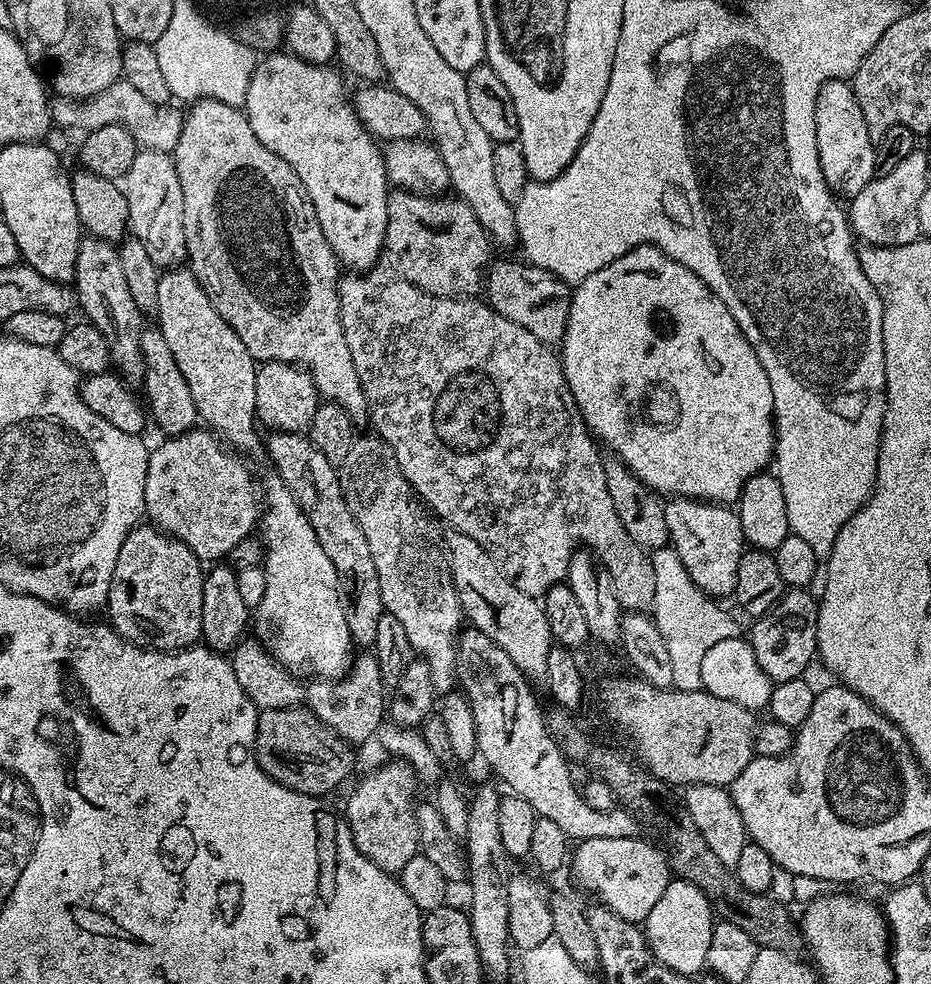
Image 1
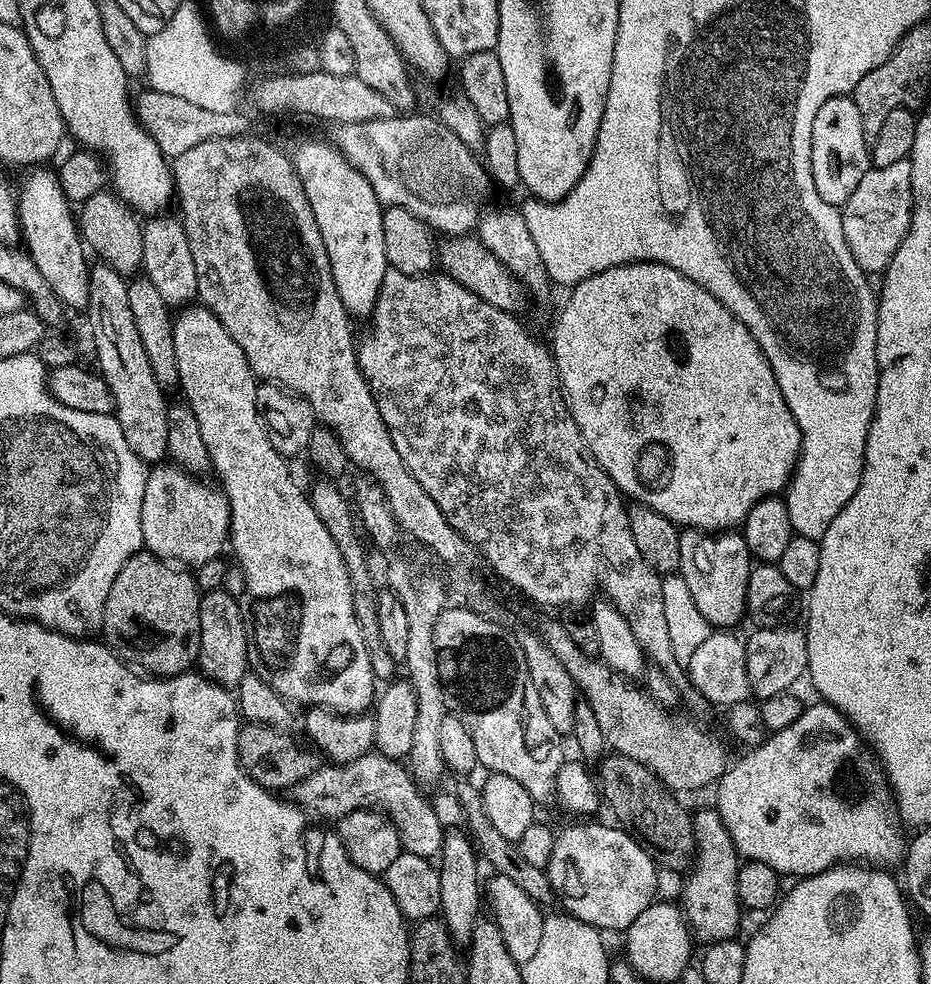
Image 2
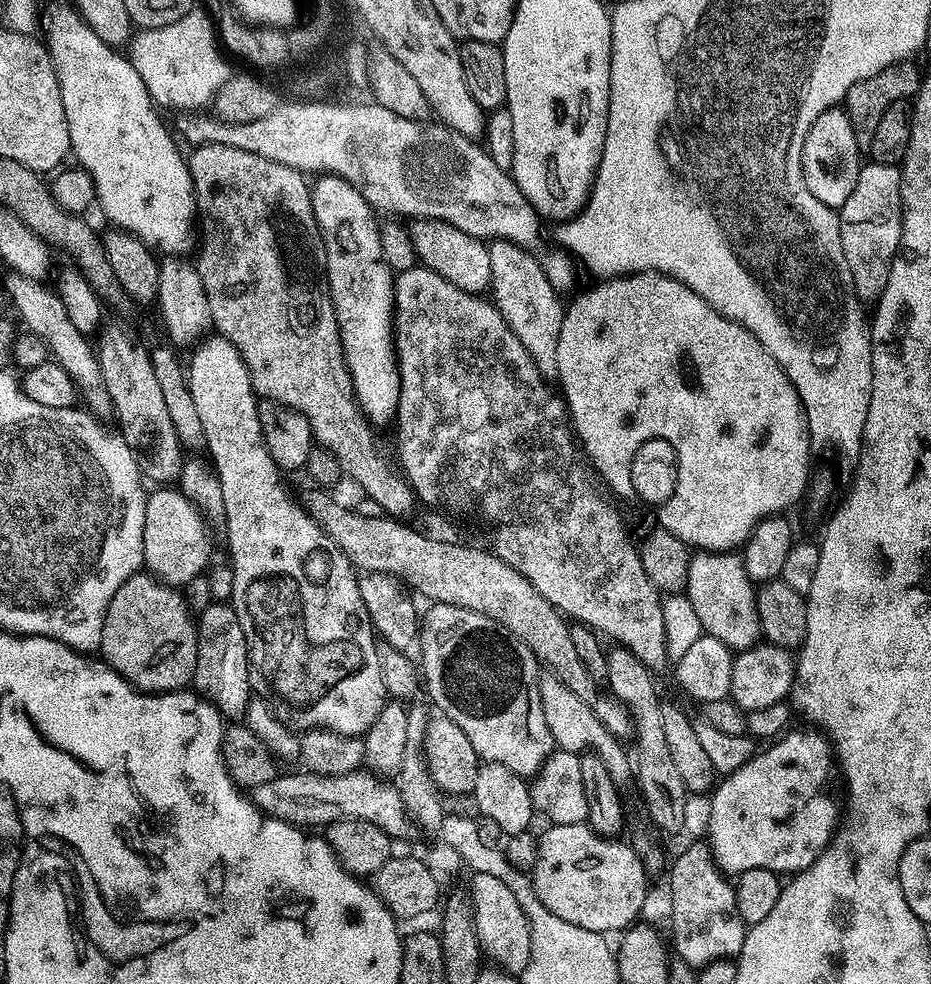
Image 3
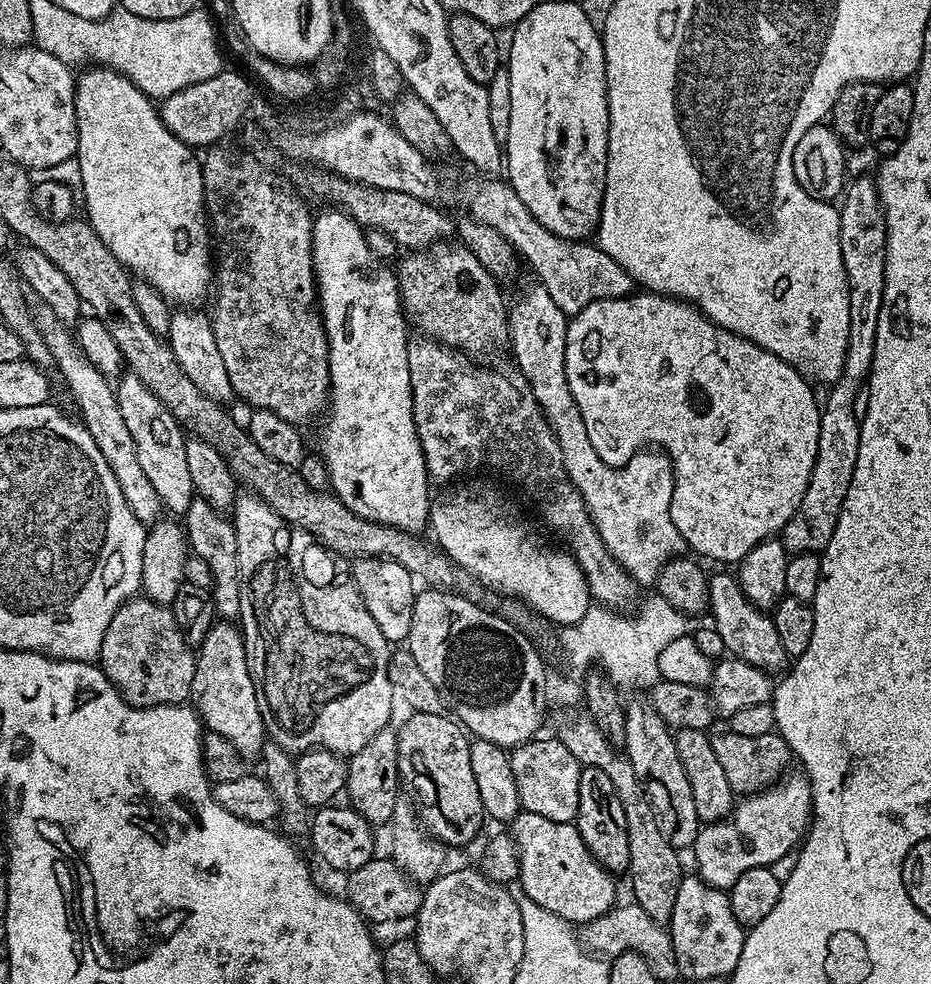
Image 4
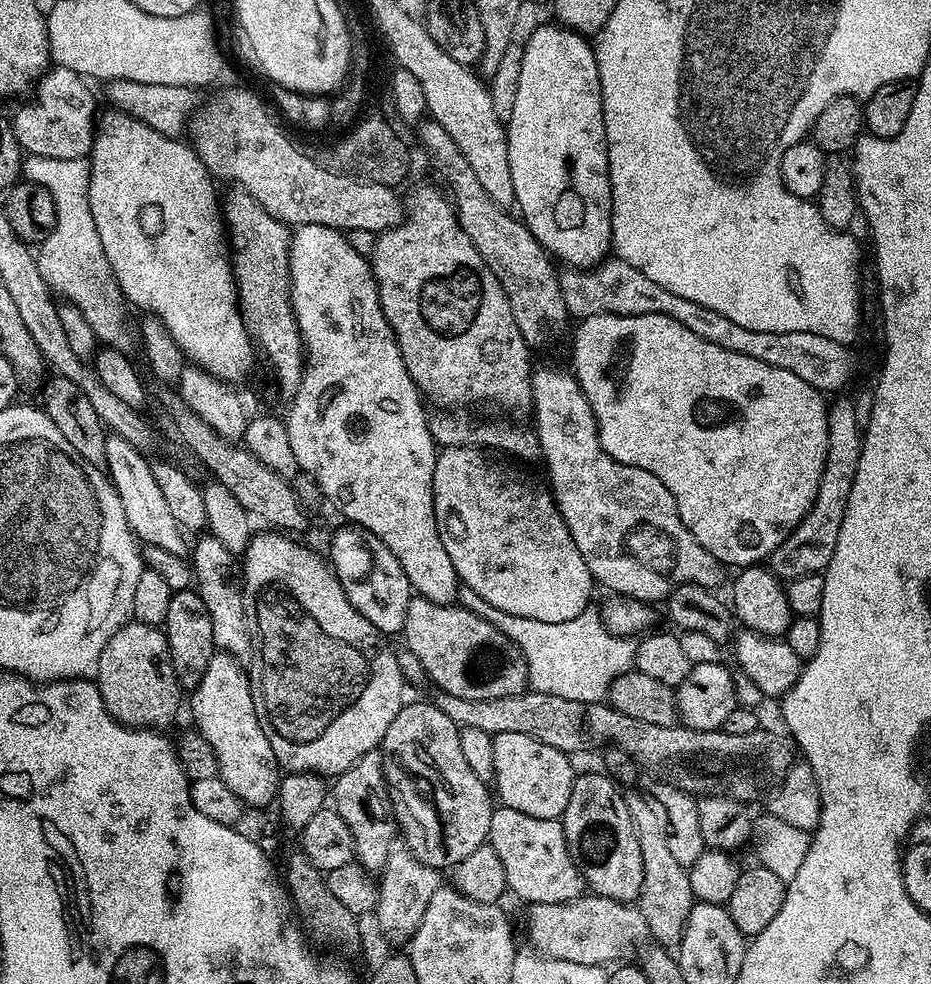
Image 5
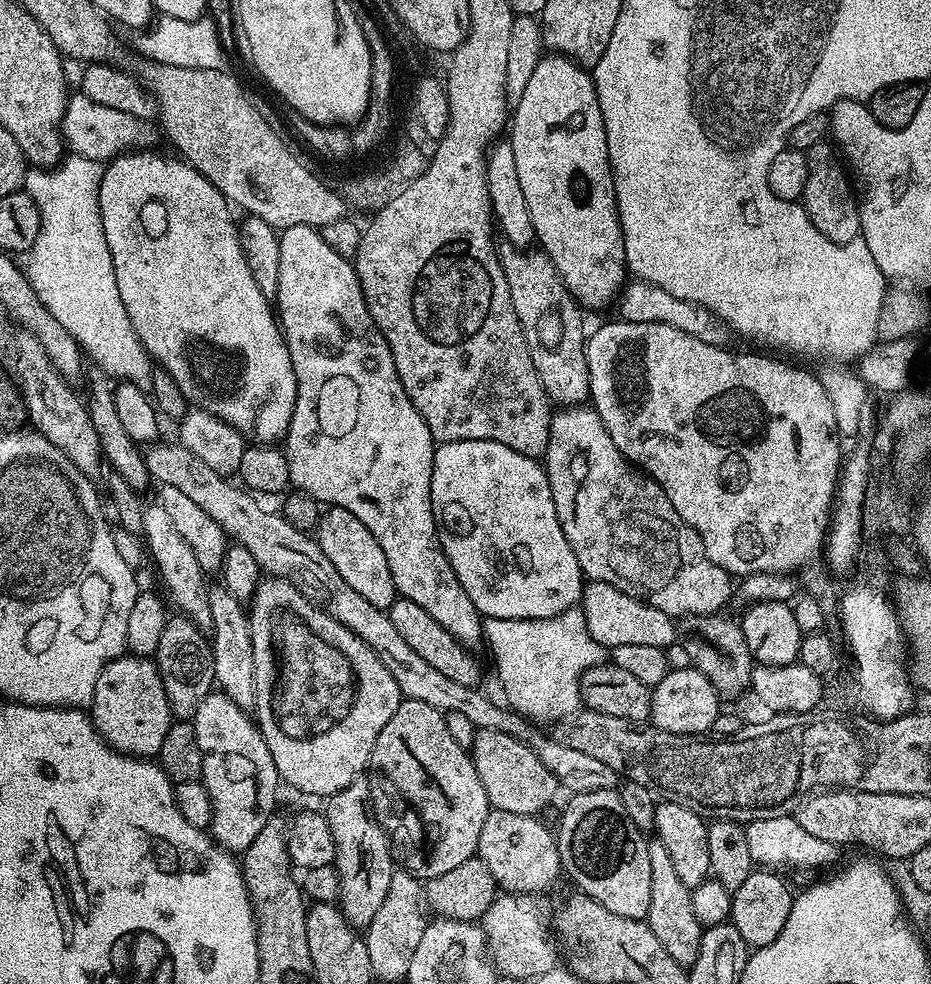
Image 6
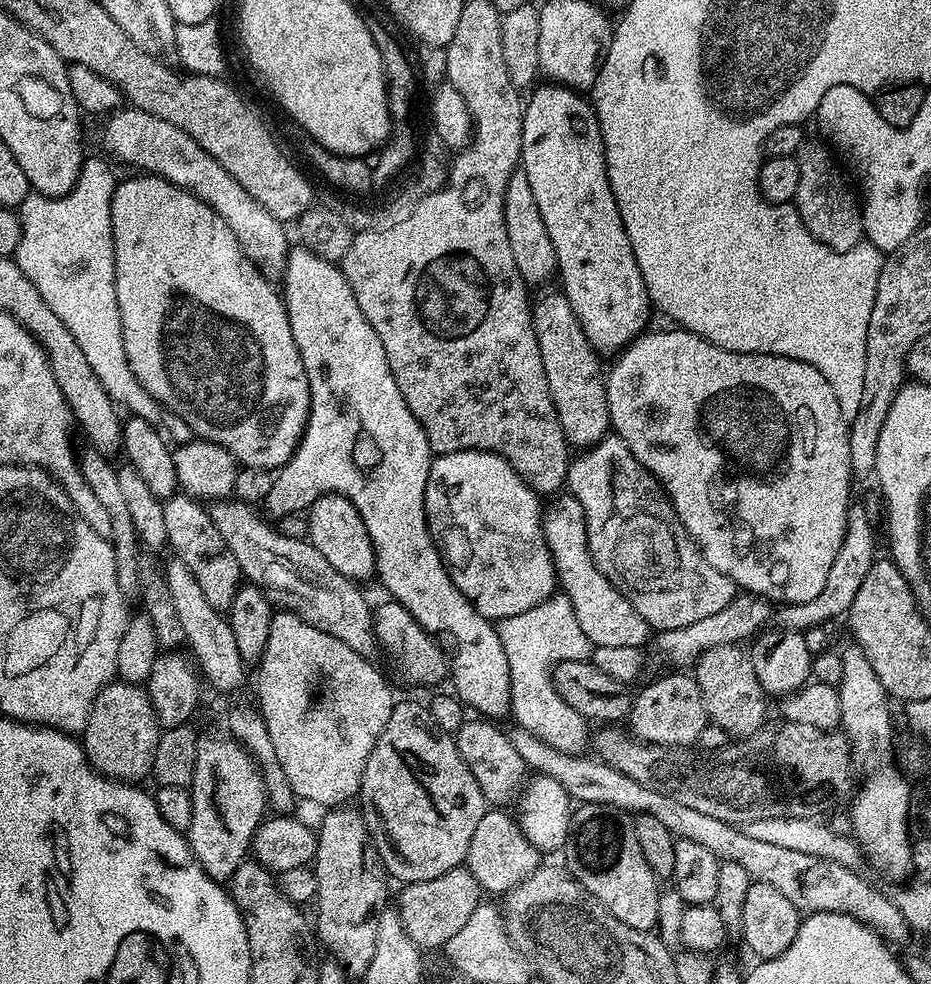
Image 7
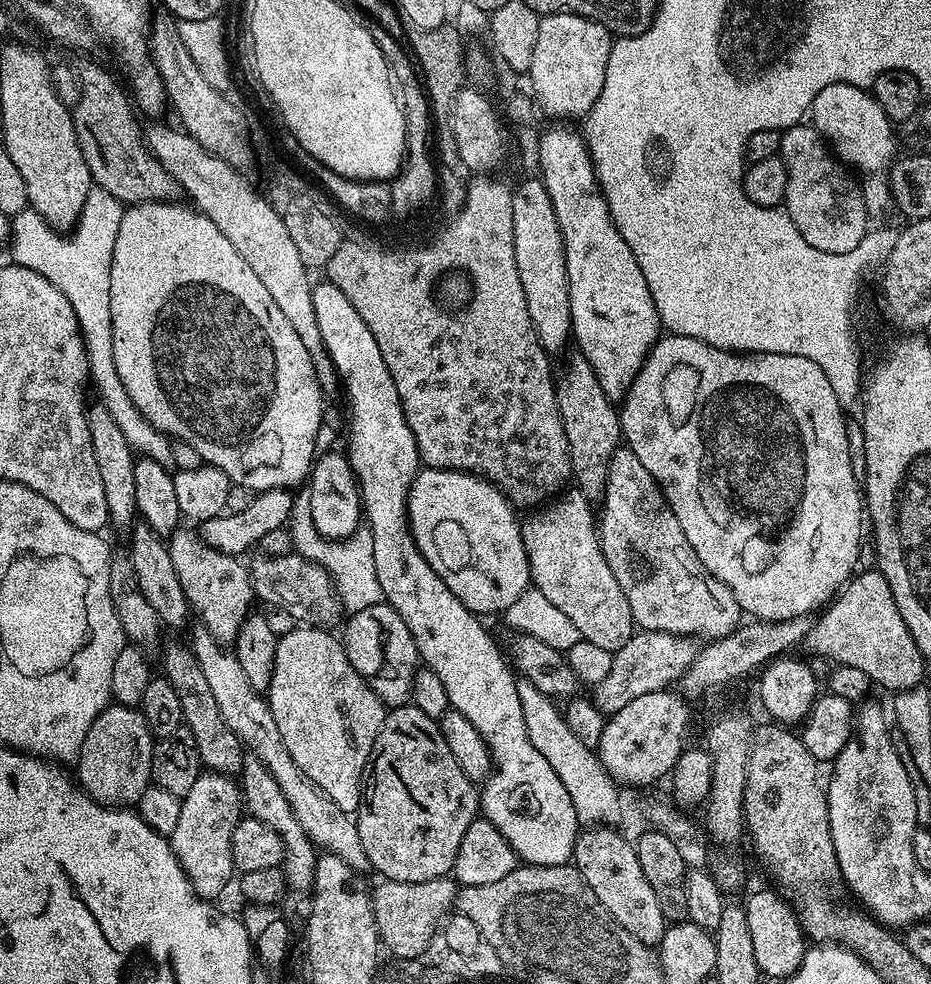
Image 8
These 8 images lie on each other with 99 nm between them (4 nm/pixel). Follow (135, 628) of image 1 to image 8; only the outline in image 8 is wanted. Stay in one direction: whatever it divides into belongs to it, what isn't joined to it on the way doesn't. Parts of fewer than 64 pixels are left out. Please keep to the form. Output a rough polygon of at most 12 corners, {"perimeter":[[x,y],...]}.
{"perimeter":[[139,707],[90,722],[78,783],[109,808],[153,783],[154,737]]}

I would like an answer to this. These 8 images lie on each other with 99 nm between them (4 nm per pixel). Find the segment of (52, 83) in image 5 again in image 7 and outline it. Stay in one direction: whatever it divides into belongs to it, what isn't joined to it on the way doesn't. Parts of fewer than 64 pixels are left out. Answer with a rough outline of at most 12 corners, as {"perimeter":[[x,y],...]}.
{"perimeter":[[131,106],[103,124],[113,161],[193,192],[266,279],[285,225],[190,134]]}

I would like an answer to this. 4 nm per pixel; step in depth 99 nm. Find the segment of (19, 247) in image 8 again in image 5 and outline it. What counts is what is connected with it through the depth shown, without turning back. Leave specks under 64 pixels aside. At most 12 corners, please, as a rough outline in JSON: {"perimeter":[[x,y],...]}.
{"perimeter":[[25,155],[58,222],[36,261],[101,345],[127,349],[120,288],[90,214],[87,159]]}

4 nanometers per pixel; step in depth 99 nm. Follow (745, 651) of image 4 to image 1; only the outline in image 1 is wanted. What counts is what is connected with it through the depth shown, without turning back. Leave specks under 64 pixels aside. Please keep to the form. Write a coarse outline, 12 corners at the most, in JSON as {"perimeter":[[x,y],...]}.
{"perimeter":[[673,496],[671,547],[694,586],[731,597],[746,551],[739,511]]}

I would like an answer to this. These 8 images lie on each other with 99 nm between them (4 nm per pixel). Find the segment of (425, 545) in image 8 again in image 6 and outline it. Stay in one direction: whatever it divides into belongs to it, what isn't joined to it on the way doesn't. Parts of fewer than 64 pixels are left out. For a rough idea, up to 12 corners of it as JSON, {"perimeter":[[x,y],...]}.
{"perimeter":[[436,444],[436,533],[481,617],[577,607],[543,463]]}

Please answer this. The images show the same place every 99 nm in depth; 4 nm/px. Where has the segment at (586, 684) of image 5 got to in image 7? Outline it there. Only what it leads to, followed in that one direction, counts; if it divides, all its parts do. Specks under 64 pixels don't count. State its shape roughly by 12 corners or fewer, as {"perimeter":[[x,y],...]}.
{"perimeter":[[553,594],[496,624],[511,719],[581,755],[585,718],[559,697],[556,664],[593,644]]}

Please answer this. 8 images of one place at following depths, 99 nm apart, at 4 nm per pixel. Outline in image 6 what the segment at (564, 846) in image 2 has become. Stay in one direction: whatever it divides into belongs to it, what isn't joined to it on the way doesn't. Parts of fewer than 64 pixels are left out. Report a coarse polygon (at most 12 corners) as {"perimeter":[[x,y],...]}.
{"perimeter":[[492,808],[476,856],[508,894],[561,879],[553,829]]}

